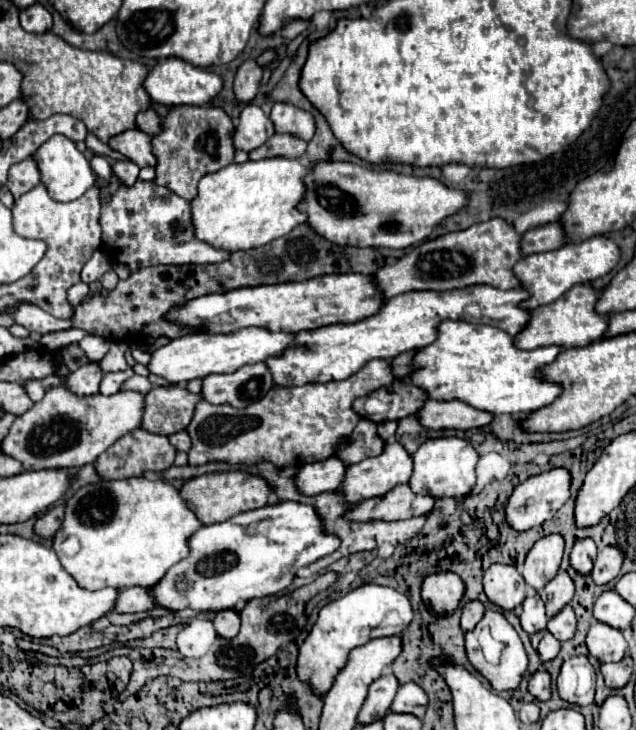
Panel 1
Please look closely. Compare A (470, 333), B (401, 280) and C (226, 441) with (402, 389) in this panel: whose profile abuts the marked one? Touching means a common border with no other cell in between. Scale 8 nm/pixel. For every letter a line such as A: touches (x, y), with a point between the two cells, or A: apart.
A: touches (419, 387)
B: apart
C: touches (352, 407)

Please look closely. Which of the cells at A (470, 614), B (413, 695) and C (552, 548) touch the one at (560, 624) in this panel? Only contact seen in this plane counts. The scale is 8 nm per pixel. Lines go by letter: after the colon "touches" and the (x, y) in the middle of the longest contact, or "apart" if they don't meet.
A: apart
B: apart
C: apart

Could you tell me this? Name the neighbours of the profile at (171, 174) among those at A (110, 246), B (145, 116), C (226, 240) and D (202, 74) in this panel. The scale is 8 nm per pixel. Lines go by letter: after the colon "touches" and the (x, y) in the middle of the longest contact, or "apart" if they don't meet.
A: touches (170, 191)
B: touches (159, 130)
C: touches (205, 174)
D: touches (189, 104)

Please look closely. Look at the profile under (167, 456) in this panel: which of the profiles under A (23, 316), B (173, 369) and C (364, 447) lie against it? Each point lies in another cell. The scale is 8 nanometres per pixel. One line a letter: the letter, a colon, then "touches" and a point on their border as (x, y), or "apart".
A: apart
B: apart
C: apart

